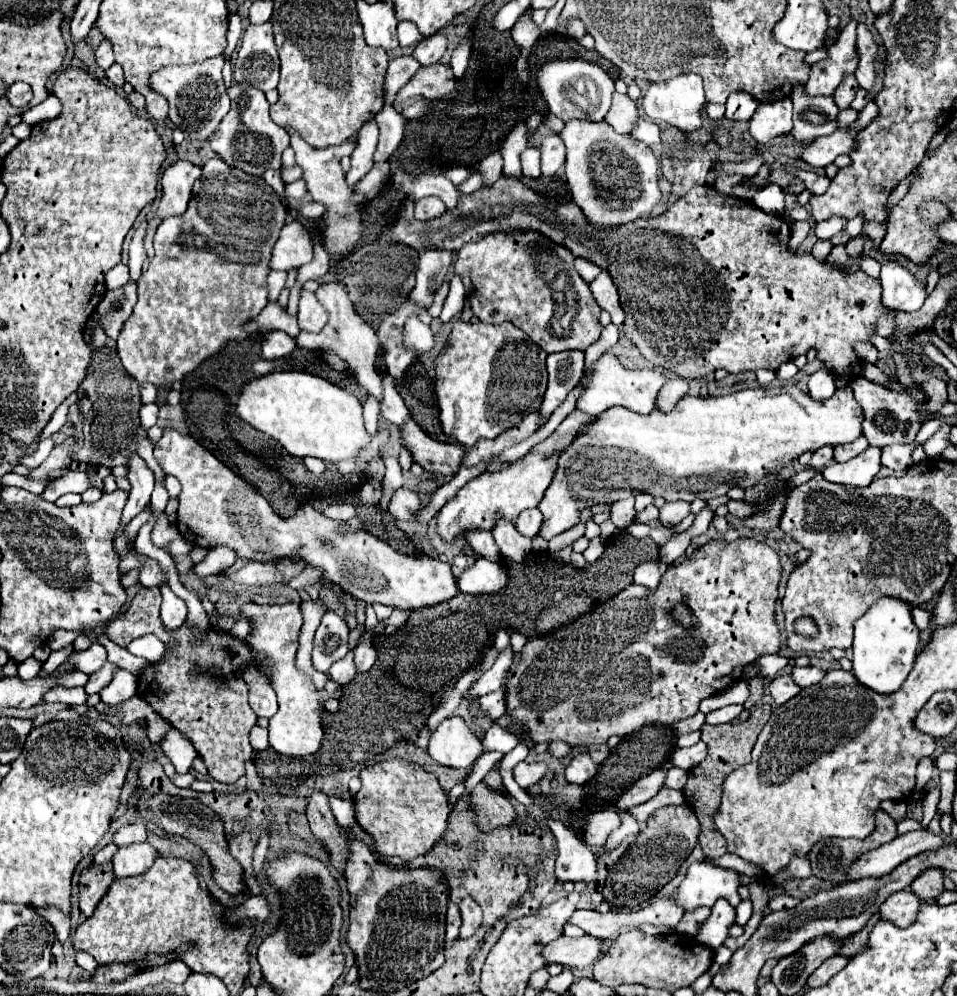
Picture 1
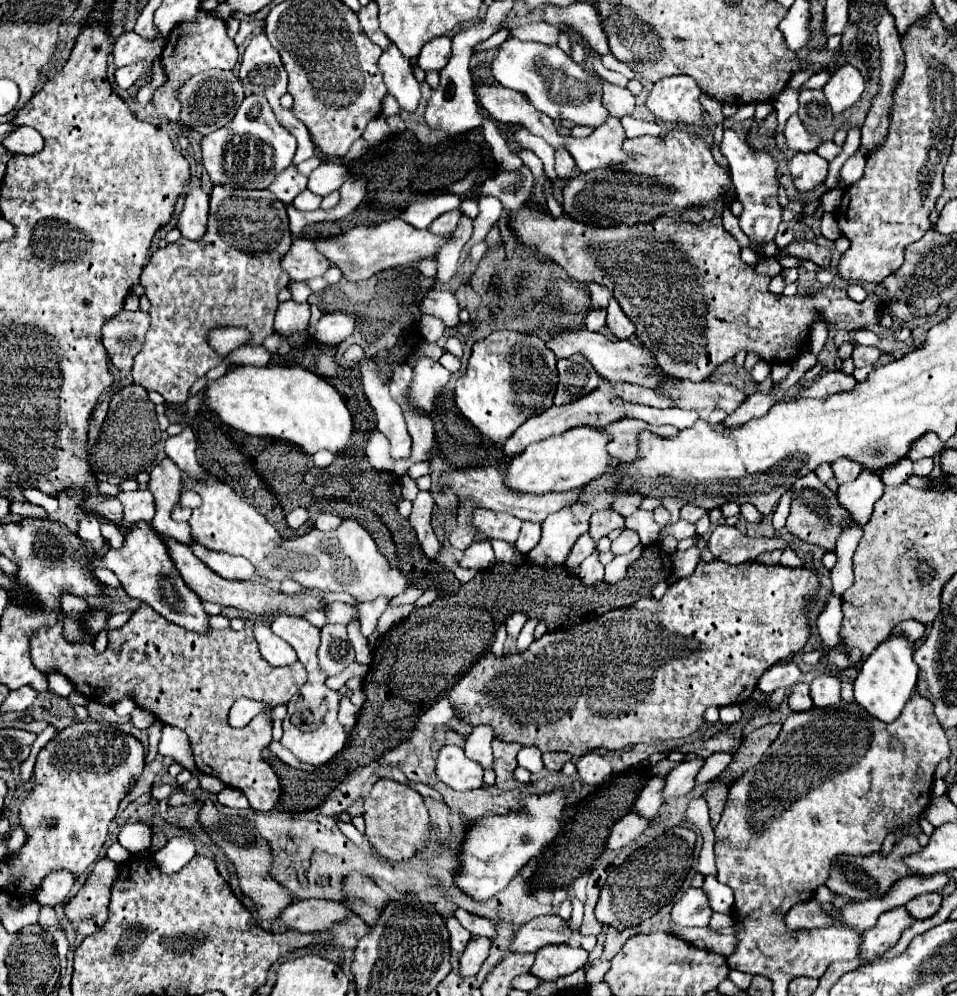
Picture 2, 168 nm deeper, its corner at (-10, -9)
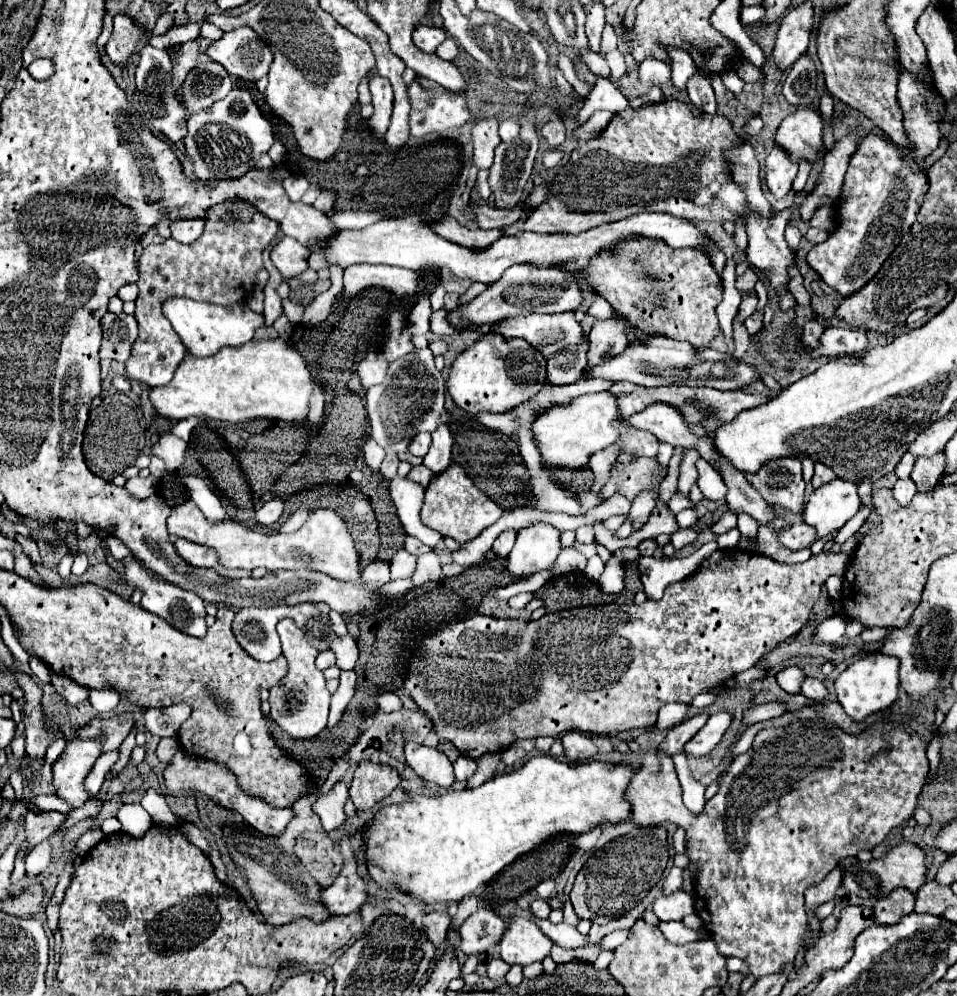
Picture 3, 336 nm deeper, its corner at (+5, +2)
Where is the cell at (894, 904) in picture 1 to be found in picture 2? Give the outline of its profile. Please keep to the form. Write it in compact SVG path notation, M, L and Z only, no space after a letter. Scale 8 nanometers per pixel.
M896 907L892 911L886 911L878 917L878 923L860 933L860 949L858 959L870 961L876 955L886 953L890 947L894 947L906 927L910 927L914 921L908 917L908 911L904 907Z

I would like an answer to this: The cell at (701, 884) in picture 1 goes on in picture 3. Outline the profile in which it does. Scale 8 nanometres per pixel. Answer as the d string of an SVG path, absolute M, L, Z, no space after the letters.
M675 890L667 896L659 896L655 900L653 912L659 920L683 920L687 914L695 912L693 894L683 892L683 890Z

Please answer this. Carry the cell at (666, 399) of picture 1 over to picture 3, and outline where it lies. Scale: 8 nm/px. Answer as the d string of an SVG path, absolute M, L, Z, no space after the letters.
M619 420L617 422L617 430L619 430L619 444L621 444L621 454L635 454L637 457L655 458L659 450L659 440L649 434L647 430L637 430L633 428L627 420Z

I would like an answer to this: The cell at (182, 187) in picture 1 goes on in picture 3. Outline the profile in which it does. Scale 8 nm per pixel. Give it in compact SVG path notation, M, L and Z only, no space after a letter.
M201 218L171 222L171 238L175 238L177 242L191 244L191 242L195 242L201 234L203 234L203 220L201 220Z

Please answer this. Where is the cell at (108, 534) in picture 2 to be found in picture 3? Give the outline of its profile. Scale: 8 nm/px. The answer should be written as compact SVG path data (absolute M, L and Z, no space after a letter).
M113 536L105 538L103 544L105 544L105 550L107 550L115 560L123 560L125 556L131 556L131 550L129 550L123 542L119 542L117 538L113 538Z

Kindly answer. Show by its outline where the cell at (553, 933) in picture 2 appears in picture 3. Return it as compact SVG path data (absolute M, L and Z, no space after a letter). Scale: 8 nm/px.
M479 908L465 920L465 924L459 930L461 934L459 950L467 956L473 956L483 954L487 948L494 946L493 958L499 959L499 942L505 930L507 924L491 908Z

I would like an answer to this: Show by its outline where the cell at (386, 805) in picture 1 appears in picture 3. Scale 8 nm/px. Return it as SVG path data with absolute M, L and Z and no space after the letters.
M365 760L359 762L355 770L349 794L357 810L371 810L379 800L387 798L399 786L399 782L401 778L395 768Z

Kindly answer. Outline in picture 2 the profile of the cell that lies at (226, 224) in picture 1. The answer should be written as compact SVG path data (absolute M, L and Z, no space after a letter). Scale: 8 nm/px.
M212 189L210 195L210 217L208 217L208 233L204 241L188 241L180 239L170 243L168 247L160 247L152 253L148 265L142 271L140 285L146 289L146 297L150 299L150 329L144 343L144 349L136 355L132 377L134 383L144 387L146 391L156 391L164 397L166 403L182 405L188 401L188 391L194 381L206 375L208 369L220 365L224 361L216 353L212 353L206 343L206 333L212 327L246 327L252 333L250 345L260 345L268 335L274 333L274 315L278 307L278 291L288 287L290 277L282 271L280 259L288 253L292 245L292 235L288 229L286 205L280 205L268 189L264 191L228 191L228 189Z

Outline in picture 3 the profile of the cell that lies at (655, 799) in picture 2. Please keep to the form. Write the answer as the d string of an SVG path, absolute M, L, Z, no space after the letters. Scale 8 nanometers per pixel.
M697 714L697 716L693 716L693 718L687 718L685 722L673 726L673 728L667 732L665 740L659 744L661 754L667 754L667 756L677 754L677 752L685 746L685 742L689 742L689 740L705 726L707 718L709 718L707 714Z

